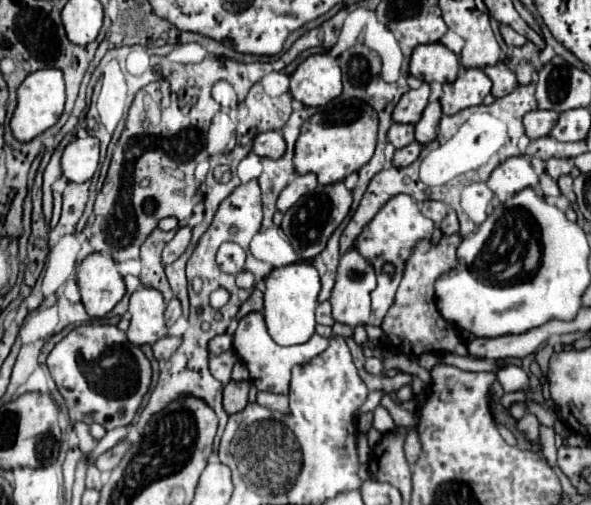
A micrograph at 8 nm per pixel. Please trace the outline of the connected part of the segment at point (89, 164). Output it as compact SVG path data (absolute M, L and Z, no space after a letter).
M95 136L77 138L71 144L67 144L61 158L61 168L71 182L91 180L97 166L99 166L99 140Z

